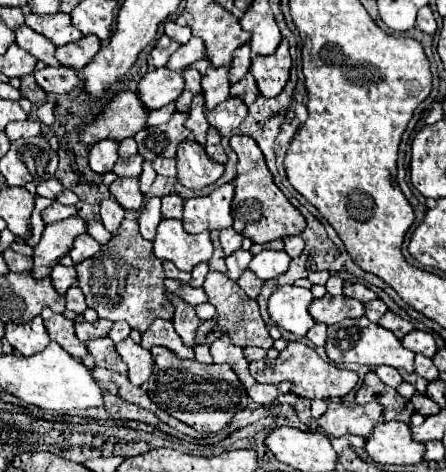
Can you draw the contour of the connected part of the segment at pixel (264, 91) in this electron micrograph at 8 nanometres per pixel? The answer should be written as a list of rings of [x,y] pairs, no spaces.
[[[283,39],[273,55],[267,57],[253,57],[249,73],[253,75],[259,95],[261,97],[277,97],[281,89],[285,87],[289,79],[291,69],[291,57],[289,57],[289,45]]]

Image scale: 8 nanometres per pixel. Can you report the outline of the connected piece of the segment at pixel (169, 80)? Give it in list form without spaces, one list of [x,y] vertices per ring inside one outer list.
[[[167,67],[153,69],[145,73],[145,77],[137,85],[137,95],[147,111],[161,109],[169,103],[173,103],[179,93],[183,91],[183,79],[181,73],[169,71]]]

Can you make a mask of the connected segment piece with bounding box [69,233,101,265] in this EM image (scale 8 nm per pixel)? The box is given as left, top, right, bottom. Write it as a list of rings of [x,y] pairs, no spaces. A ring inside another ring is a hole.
[[[85,233],[85,235],[79,235],[79,237],[75,239],[73,249],[69,251],[69,255],[71,255],[73,263],[77,265],[77,263],[81,263],[81,261],[85,261],[85,259],[93,257],[99,249],[101,249],[101,245],[99,245],[93,237],[89,237],[89,235]]]

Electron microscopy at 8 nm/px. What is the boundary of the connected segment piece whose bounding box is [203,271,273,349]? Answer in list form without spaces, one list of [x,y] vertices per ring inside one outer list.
[[[207,273],[205,283],[203,283],[203,291],[207,293],[207,301],[217,309],[217,325],[215,329],[221,331],[221,335],[229,335],[231,343],[237,347],[263,347],[263,349],[271,349],[273,347],[273,339],[267,333],[267,327],[261,319],[259,313],[259,305],[257,301],[249,299],[245,295],[245,291],[241,291],[235,281],[229,281],[229,277],[225,273]]]

